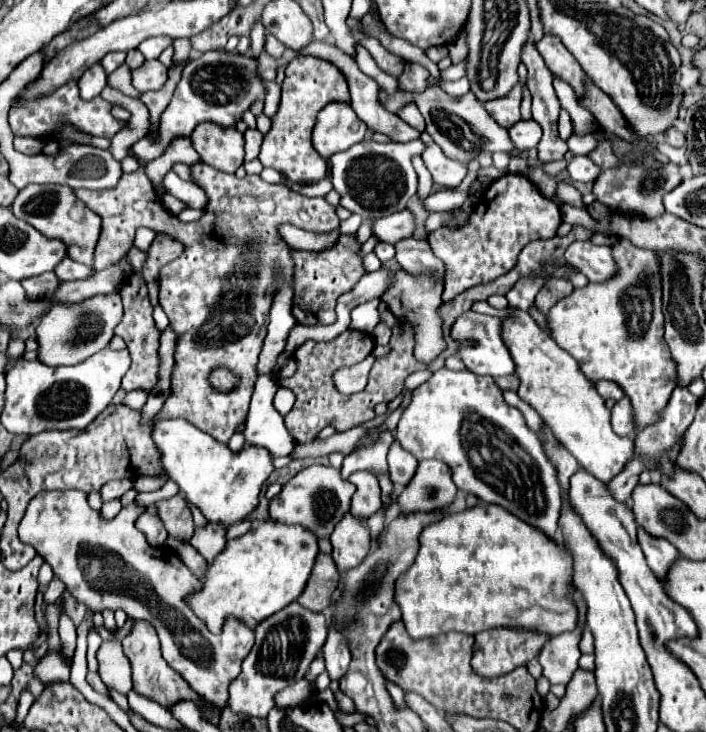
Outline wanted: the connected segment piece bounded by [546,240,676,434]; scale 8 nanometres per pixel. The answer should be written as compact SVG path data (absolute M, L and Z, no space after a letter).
M628 240L612 246L618 274L602 284L588 284L562 298L548 312L548 332L568 354L578 360L590 382L616 382L630 398L634 412L634 434L658 422L674 386L674 360L662 338L662 292L656 252L634 250Z

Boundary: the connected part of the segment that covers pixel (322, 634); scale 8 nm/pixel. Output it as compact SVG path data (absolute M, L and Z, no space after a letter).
M298 602L286 606L274 614L274 618L266 618L254 628L256 642L250 654L242 662L242 674L230 684L230 700L228 706L234 712L250 714L250 716L266 716L274 706L274 698L286 686L298 682L308 672L312 660L318 656L322 644L326 642L328 628L326 618L320 612L310 612Z

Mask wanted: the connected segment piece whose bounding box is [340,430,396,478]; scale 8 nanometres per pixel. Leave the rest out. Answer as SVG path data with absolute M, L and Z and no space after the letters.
M380 430L380 432L364 434L364 436L370 440L370 444L364 444L364 446L352 450L344 458L344 464L340 470L342 478L348 478L352 472L358 472L358 470L370 470L376 476L390 474L388 466L386 466L386 454L388 454L392 442L396 440L394 432L392 430Z

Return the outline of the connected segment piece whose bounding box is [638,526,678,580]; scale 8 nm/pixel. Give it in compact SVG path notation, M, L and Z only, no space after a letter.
M638 526L638 544L642 546L642 552L646 554L646 562L654 570L658 580L664 580L670 564L678 558L678 550L664 538L654 538L652 534L646 534L642 526Z

